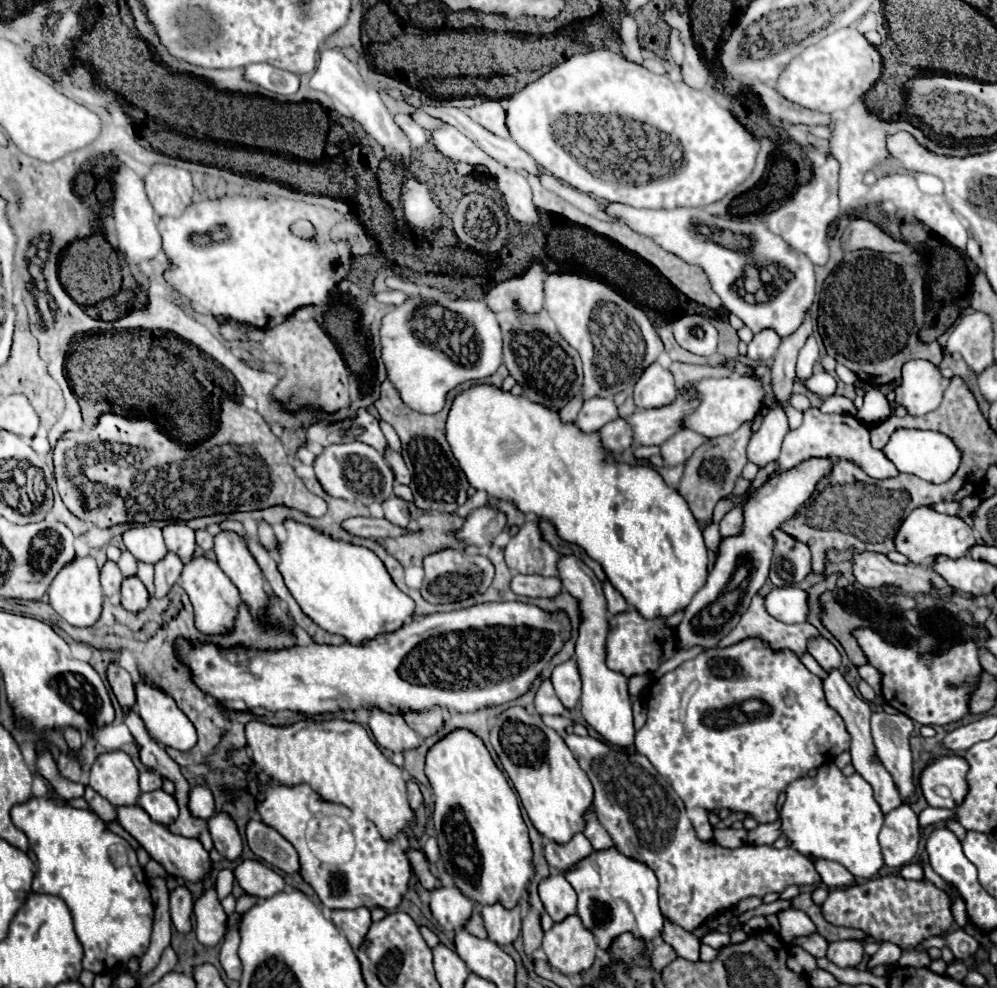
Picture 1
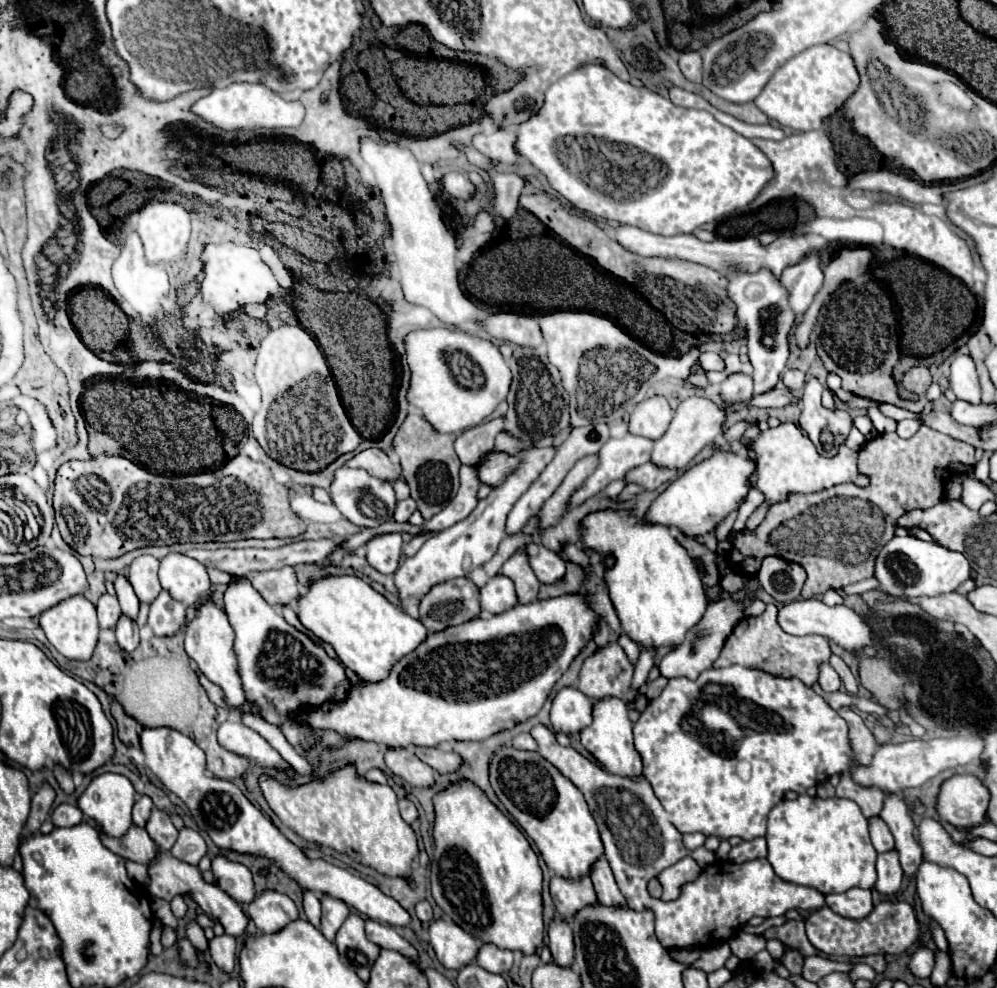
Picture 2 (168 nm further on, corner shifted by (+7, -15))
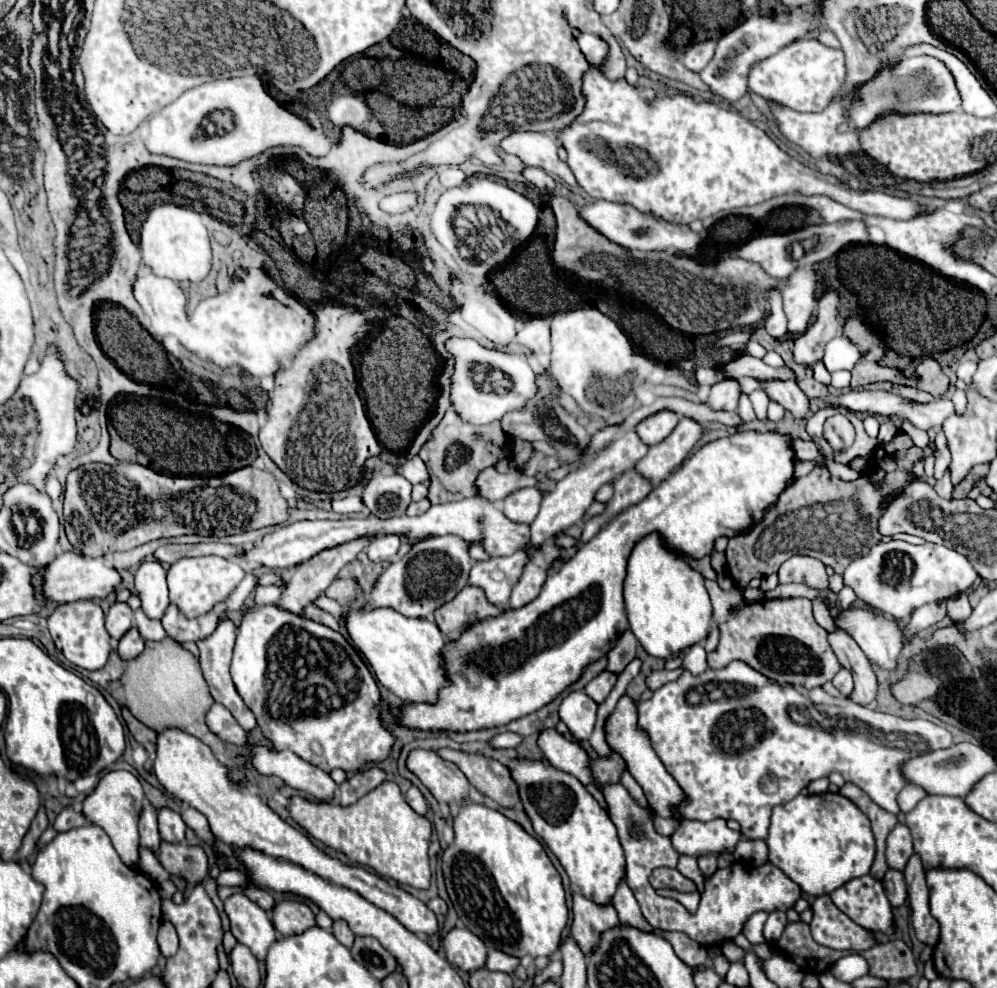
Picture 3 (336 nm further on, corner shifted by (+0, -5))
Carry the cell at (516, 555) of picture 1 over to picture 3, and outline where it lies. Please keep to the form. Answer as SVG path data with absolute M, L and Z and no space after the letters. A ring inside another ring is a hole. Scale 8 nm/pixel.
M528 562L520 582L512 590L510 608L520 608L520 606L526 606L528 602L532 602L540 594L542 584L546 582L546 576L548 576L546 570L538 568L534 562Z

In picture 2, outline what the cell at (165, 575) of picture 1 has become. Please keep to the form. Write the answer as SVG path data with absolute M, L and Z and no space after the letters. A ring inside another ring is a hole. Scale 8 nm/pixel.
M161 590L157 600L149 608L149 626L157 636L173 636L185 620L185 610L179 600L173 600L169 592Z

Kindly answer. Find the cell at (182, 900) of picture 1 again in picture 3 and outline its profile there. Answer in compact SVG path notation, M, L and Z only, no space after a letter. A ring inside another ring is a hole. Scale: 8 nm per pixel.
M164 920L160 924L158 946L160 946L162 956L166 956L166 958L170 958L172 954L176 954L176 950L178 950L178 936L176 936L176 930L174 930L172 922L168 922L168 920Z

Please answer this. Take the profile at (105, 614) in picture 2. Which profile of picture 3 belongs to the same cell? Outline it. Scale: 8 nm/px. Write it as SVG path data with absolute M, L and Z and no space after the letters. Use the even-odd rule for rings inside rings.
M116 602L110 606L110 612L106 616L106 630L114 640L120 640L132 628L132 622L134 622L134 614L128 608L128 604Z

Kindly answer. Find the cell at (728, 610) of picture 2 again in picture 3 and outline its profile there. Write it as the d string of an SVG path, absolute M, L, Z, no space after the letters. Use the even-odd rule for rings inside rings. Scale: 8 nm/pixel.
M692 646L684 658L682 658L682 668L692 672L692 674L702 674L704 670L708 670L708 664L706 664L706 652L702 646Z

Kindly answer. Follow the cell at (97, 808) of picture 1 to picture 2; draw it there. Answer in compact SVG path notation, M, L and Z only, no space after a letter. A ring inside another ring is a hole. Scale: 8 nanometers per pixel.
M87 818L87 822L99 830L99 836L101 836L101 842L115 854L119 854L121 858L125 860L133 860L133 862L139 862L139 864L149 864L149 860L155 856L157 852L157 844L153 844L153 840L149 838L149 834L143 830L143 828L137 828L135 824L129 828L129 832L117 840L117 838L111 838L107 836L101 826L93 820L93 818Z

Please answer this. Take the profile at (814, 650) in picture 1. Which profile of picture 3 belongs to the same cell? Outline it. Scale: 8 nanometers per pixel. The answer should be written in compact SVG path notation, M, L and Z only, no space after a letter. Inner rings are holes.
M842 668L842 670L834 676L832 684L836 686L836 690L838 690L842 696L850 698L850 694L852 694L852 690L854 690L854 682L852 682L852 674L850 674L848 670Z

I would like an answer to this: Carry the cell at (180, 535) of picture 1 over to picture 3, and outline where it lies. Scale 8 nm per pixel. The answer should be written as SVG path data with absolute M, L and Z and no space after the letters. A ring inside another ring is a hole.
M198 556L198 558L182 558L174 562L168 570L168 588L170 588L170 604L178 606L178 610L186 618L198 618L208 614L216 604L224 602L232 590L244 578L244 570L234 560L226 560L220 556Z

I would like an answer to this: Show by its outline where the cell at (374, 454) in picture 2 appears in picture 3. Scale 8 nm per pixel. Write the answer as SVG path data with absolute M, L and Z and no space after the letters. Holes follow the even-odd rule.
M416 456L416 458L410 458L402 468L400 468L400 474L410 480L412 484L420 484L420 482L428 482L430 474L428 474L428 468L426 464Z

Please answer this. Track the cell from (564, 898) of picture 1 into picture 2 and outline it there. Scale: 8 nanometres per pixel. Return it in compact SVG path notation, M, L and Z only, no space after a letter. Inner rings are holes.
M555 916L549 922L547 936L549 936L549 950L553 954L553 960L559 966L571 966L573 964L573 932L569 922Z

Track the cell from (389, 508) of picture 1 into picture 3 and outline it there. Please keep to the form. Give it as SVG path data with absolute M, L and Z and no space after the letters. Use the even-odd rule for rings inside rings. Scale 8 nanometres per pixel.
M396 534L380 536L368 544L368 558L372 562L386 562L396 556L398 548L400 548L400 536L396 536Z

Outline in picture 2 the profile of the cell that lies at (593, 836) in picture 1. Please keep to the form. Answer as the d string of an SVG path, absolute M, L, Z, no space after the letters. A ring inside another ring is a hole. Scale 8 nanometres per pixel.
M599 858L591 864L591 882L595 886L597 898L601 900L601 904L605 906L625 906L625 898L619 892L613 872L609 868L609 862L605 858Z

